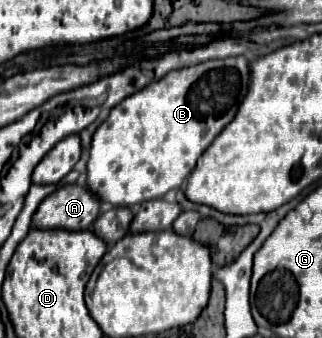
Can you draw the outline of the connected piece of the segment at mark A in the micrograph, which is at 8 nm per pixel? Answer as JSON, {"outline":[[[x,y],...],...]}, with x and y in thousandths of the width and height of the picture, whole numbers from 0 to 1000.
{"outline":[[[199,547],[124,601],[99,672],[261,683],[280,678],[304,630],[311,589],[273,553]]]}

